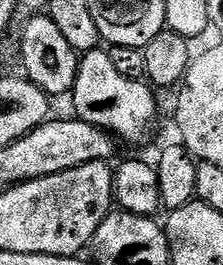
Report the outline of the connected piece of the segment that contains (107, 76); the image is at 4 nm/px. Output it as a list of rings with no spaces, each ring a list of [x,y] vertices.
[[[95,50],[85,53],[79,59],[72,93],[73,115],[84,122],[95,124],[119,141],[138,144],[149,134],[154,124],[154,115],[158,112],[158,100],[154,95],[155,89],[149,83],[124,78],[124,74],[118,73],[109,51]]]

